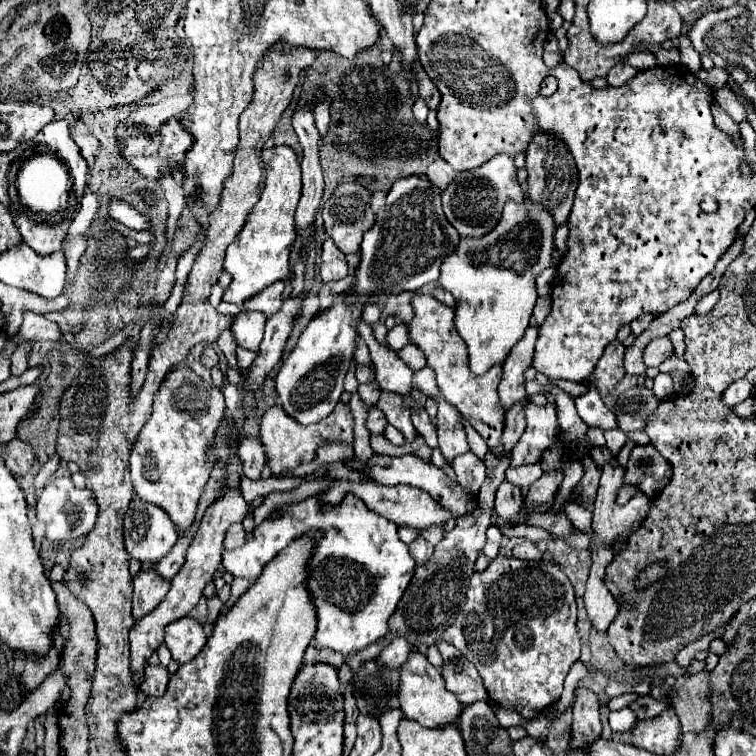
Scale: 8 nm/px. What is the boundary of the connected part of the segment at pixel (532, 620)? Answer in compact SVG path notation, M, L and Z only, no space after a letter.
M498 554L484 572L474 572L470 576L466 600L456 616L456 622L444 630L442 640L456 646L476 666L488 696L498 706L516 710L526 720L536 718L542 710L558 702L562 682L581 655L574 588L556 562L526 562Z

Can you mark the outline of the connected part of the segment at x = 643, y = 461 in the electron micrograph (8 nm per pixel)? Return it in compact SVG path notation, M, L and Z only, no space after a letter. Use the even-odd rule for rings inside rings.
M636 444L634 450L630 452L622 482L624 486L634 486L652 500L654 492L658 494L660 488L670 480L670 476L672 476L670 464L658 454L658 450L652 444L646 446Z

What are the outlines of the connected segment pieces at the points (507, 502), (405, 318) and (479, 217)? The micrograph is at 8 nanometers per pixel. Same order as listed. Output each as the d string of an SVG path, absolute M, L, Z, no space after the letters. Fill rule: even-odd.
M504 480L496 492L494 510L506 524L518 524L518 510L522 506L522 490L508 480Z
M403 291L398 294L398 296L390 296L390 298L386 300L386 304L384 304L384 312L390 314L390 316L400 318L404 324L410 322L412 316L414 316L414 310L412 306L410 306L412 296L412 292L408 291Z
M498 154L490 162L458 172L450 186L442 192L442 210L448 222L458 230L460 236L482 236L488 234L502 216L502 206L508 198L522 202L522 190L516 180L516 166L514 158L508 154Z

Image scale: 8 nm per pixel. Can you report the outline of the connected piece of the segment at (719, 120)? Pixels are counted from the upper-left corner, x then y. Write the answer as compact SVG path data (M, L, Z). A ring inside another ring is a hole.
M714 102L712 104L712 114L714 114L714 122L716 122L716 126L720 128L720 130L726 130L728 134L740 134L739 126L736 126L732 120L730 120L730 116Z

